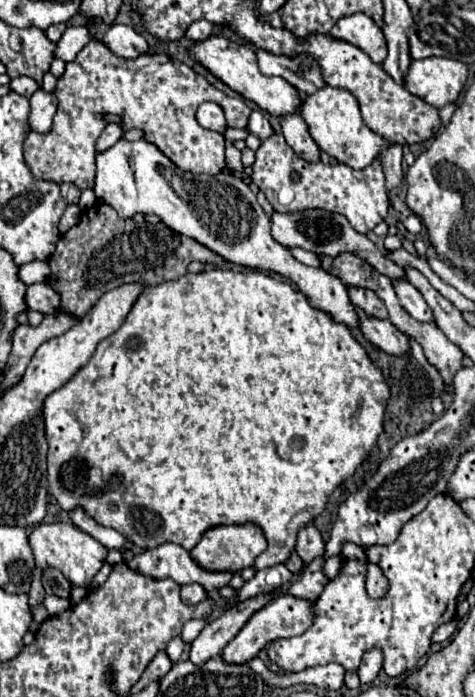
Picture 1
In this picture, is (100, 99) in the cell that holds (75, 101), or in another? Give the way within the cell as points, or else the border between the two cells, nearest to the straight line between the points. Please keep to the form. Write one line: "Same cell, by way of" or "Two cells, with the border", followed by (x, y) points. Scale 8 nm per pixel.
Same cell, by way of (91, 108)

